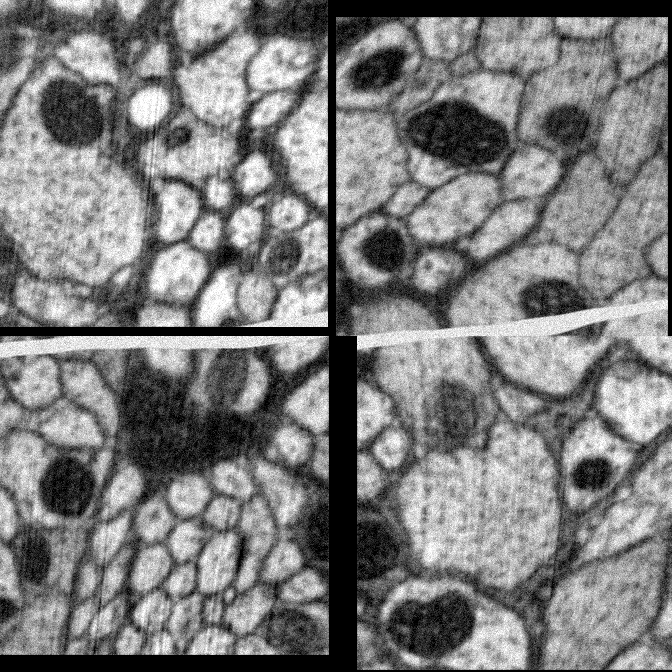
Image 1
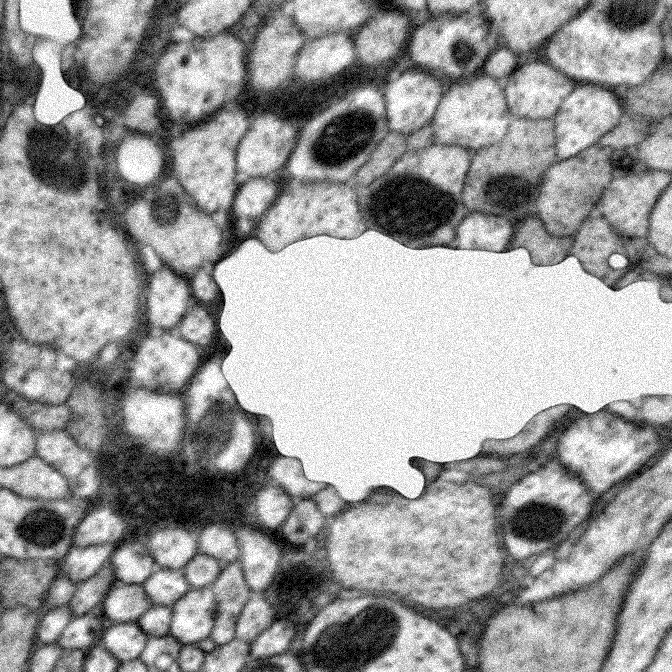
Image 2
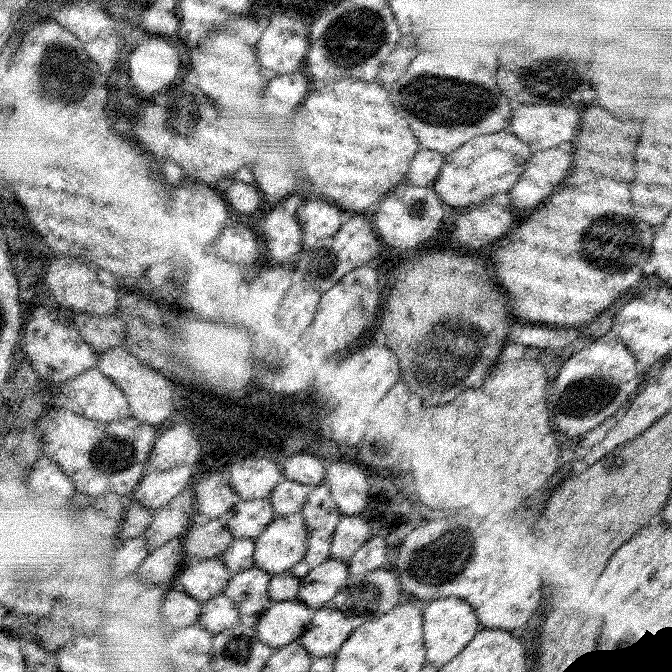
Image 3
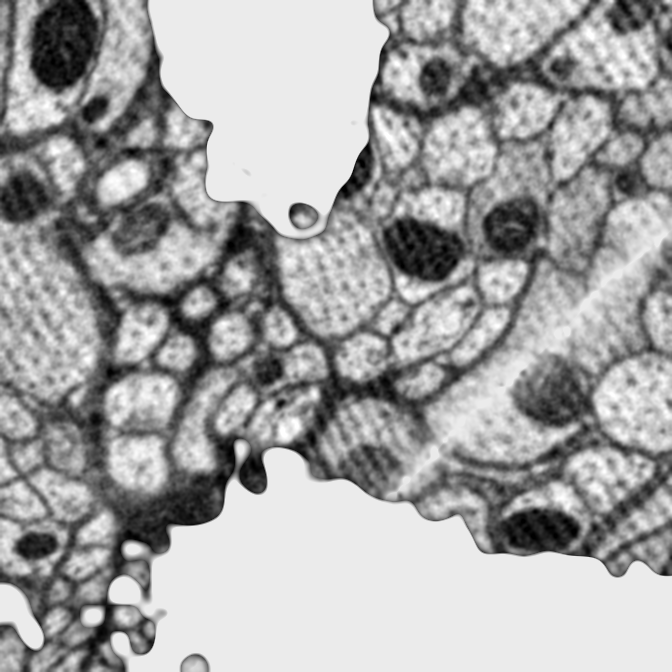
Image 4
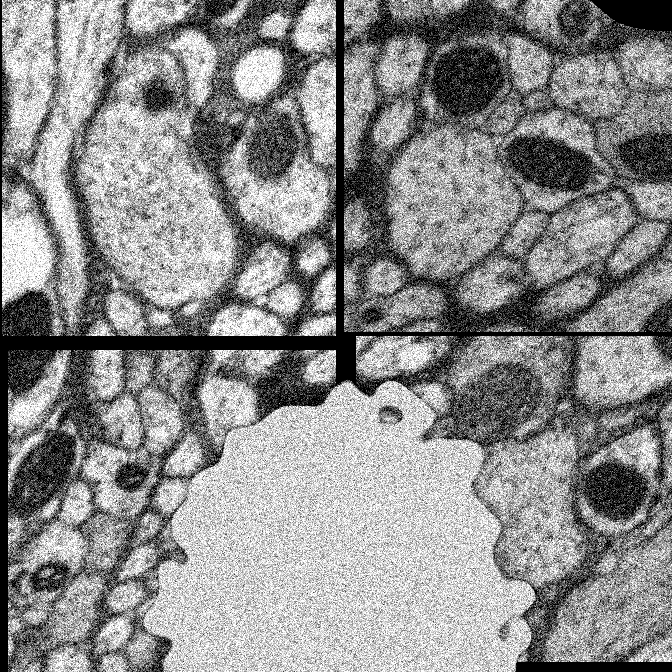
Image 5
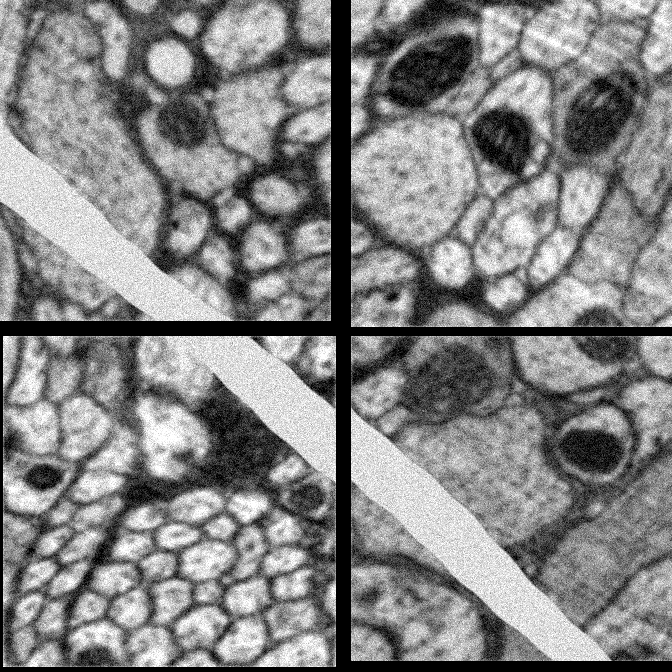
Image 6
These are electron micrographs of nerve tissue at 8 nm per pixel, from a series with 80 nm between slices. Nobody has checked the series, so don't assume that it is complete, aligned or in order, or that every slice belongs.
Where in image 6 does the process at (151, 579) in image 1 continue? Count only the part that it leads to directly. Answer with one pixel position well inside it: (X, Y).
(136, 546)

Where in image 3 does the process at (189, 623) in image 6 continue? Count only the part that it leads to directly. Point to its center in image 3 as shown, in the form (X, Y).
(284, 623)

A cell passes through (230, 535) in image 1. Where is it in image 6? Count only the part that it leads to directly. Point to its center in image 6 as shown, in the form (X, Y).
(207, 562)

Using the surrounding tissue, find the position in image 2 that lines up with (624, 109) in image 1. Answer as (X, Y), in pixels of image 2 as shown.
(562, 176)

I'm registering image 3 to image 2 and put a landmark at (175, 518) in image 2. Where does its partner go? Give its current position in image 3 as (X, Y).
(249, 446)

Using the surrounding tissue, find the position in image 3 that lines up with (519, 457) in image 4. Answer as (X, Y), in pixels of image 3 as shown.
(585, 315)

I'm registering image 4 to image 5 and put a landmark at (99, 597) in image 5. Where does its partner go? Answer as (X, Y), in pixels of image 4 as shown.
(28, 655)

